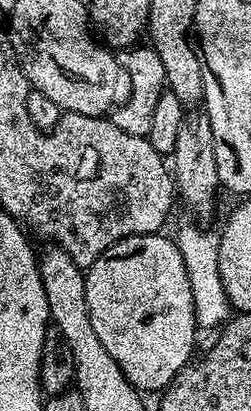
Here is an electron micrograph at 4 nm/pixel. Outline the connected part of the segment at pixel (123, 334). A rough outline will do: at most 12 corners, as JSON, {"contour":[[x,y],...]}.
{"contour":[[170,236],[121,239],[85,269],[93,331],[129,383],[192,360],[189,271]]}

